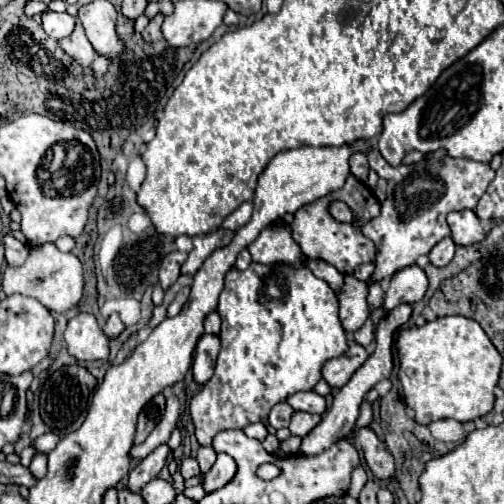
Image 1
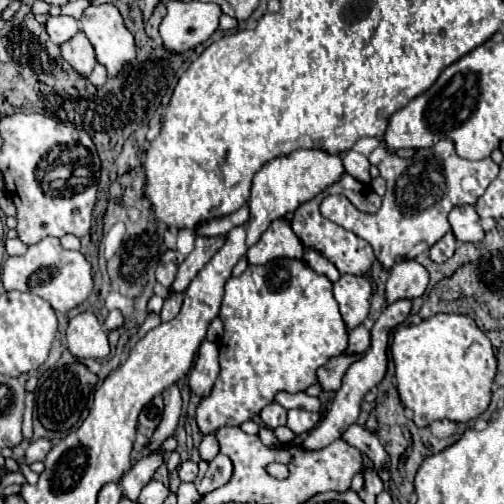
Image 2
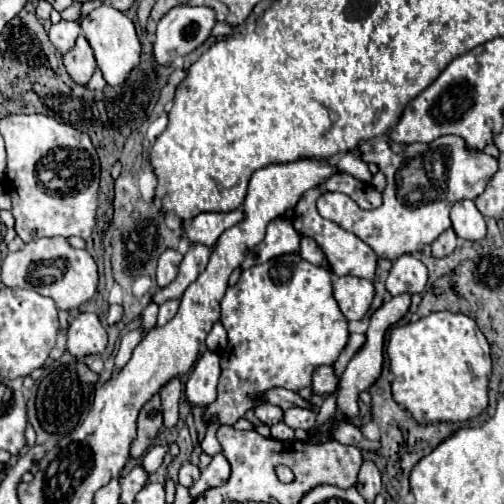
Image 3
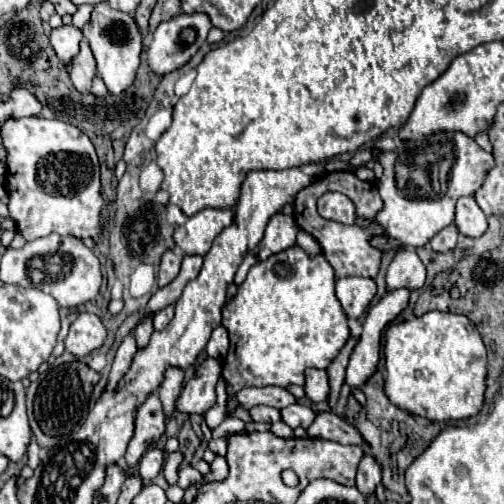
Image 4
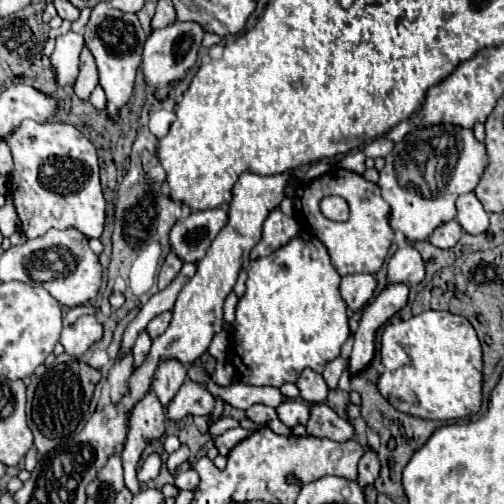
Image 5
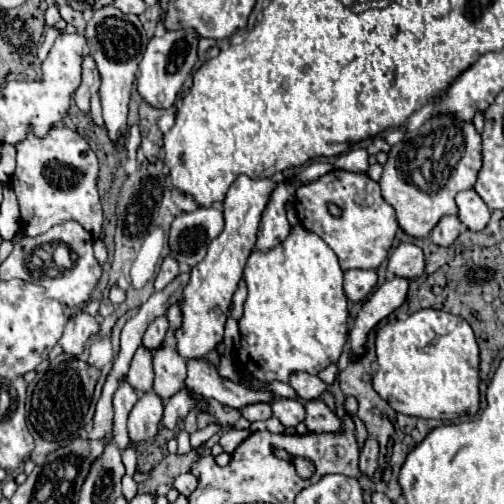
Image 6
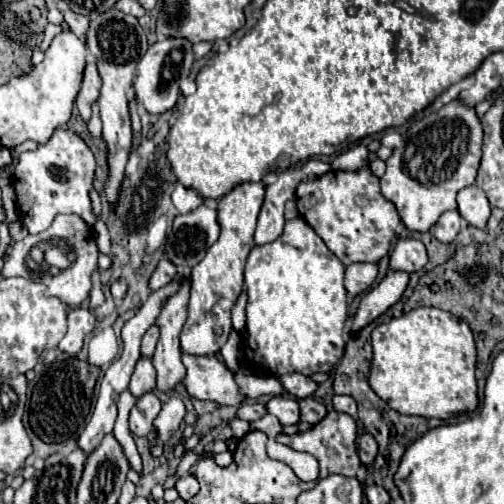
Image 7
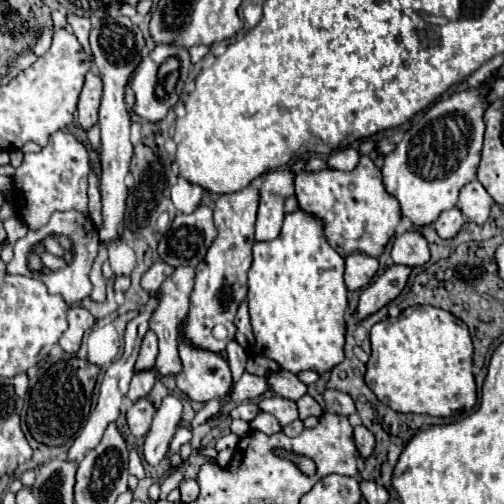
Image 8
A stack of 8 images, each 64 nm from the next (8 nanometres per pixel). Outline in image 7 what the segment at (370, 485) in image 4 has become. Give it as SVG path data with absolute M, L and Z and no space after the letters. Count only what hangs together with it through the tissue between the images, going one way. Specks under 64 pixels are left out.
M364 432L364 434L360 436L360 440L358 440L358 454L360 454L360 462L362 462L364 466L370 466L370 464L374 462L374 458L376 458L376 452L378 452L378 442L374 440L374 436L372 436L372 434Z

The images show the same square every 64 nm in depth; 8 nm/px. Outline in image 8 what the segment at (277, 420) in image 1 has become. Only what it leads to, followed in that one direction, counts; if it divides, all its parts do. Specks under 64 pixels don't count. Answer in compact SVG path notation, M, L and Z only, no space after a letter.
M244 402L240 406L236 406L232 410L232 418L240 418L240 420L246 420L246 422L252 422L256 416L260 414L260 406L256 402Z

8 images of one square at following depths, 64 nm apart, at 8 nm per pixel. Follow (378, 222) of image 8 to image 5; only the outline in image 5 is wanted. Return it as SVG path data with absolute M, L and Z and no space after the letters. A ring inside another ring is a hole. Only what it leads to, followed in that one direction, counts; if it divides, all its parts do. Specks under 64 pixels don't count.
M334 168L324 176L302 184L294 194L294 218L296 222L314 238L318 238L330 254L330 260L340 276L348 274L376 274L388 254L394 232L388 224L390 206L382 200L380 188L368 180L364 180L356 172L348 172L344 168ZM338 194L350 204L350 220L348 222L332 222L322 216L320 200L324 196Z

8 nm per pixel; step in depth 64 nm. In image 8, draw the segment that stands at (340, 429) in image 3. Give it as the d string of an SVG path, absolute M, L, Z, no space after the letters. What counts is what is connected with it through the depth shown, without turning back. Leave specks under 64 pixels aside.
M308 394L302 396L300 400L296 400L296 404L298 404L298 410L300 410L300 420L306 420L310 416L316 416L316 418L322 416L322 406Z

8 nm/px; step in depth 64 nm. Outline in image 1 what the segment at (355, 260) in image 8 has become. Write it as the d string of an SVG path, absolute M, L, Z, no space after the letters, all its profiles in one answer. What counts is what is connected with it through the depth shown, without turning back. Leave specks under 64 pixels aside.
M344 276L344 288L338 294L340 302L340 322L346 332L356 332L368 318L366 304L368 288L364 282L358 282L354 276Z

